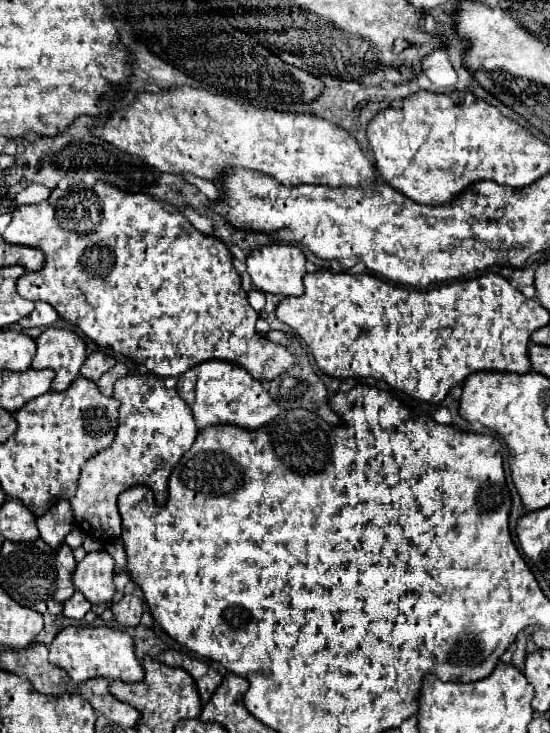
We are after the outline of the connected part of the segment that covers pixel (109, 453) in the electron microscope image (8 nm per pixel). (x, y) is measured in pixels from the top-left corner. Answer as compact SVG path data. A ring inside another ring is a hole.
M129 373L115 383L113 397L119 399L119 427L115 441L109 449L91 457L79 477L79 487L71 499L75 519L83 529L101 539L117 541L121 537L121 517L117 511L117 497L133 485L147 485L157 495L157 505L165 505L167 479L171 469L179 463L183 453L197 437L189 405L179 397L177 389L167 389L163 379L151 373Z

